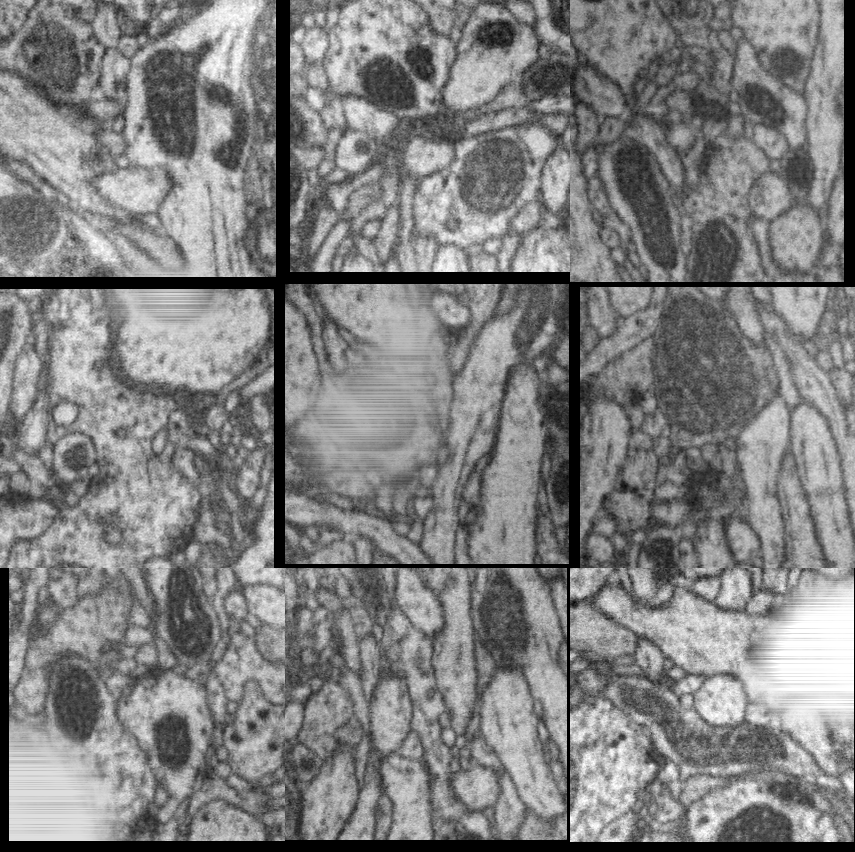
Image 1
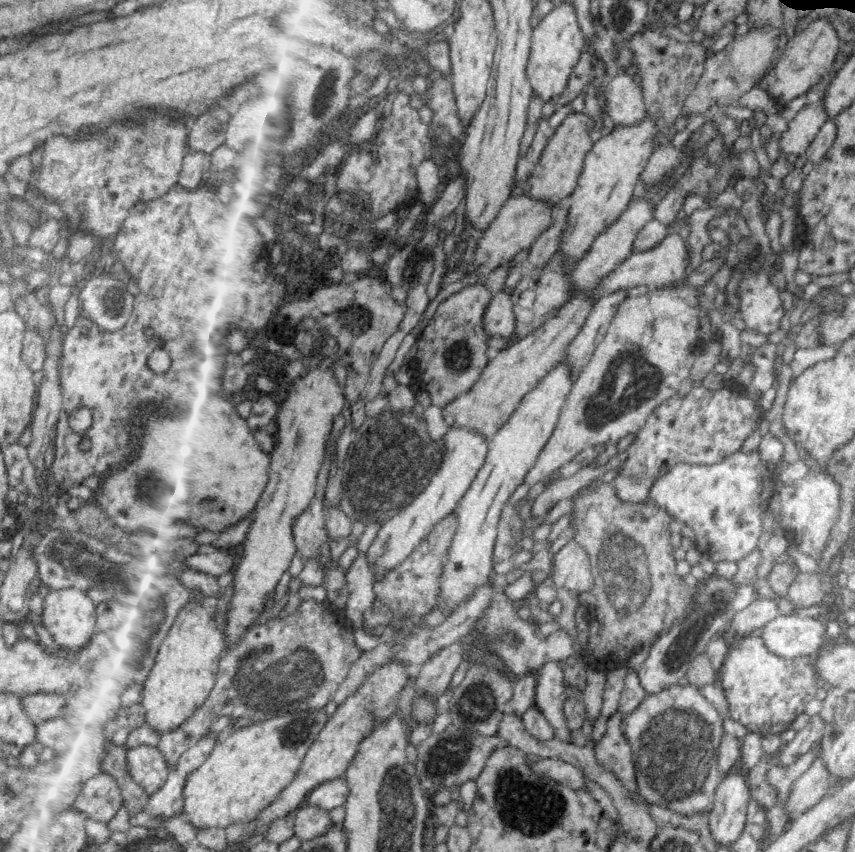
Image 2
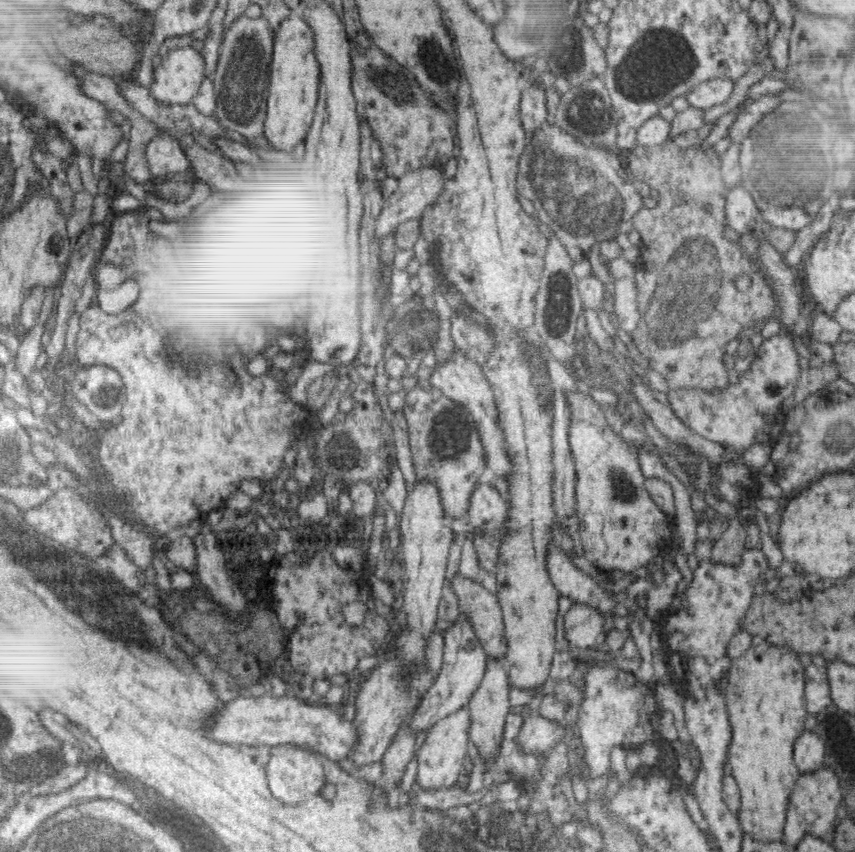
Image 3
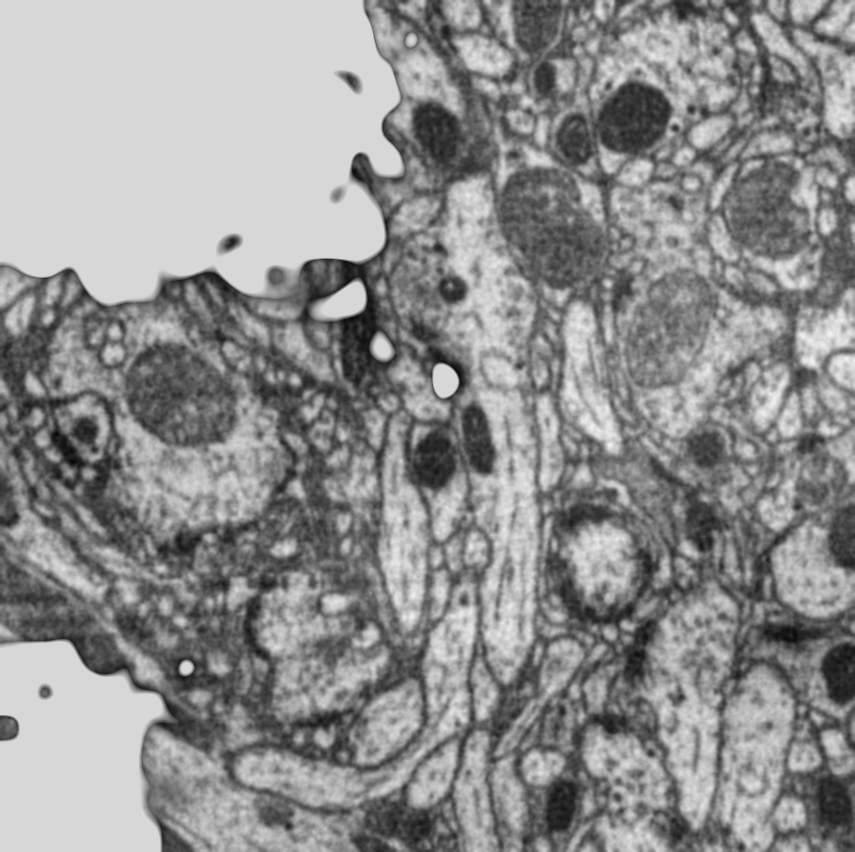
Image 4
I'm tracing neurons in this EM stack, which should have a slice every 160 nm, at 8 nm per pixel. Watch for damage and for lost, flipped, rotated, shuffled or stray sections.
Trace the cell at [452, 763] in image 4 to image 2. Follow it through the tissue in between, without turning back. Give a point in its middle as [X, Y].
[557, 41]

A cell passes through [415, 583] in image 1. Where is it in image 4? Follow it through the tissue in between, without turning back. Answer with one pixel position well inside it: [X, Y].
[485, 694]

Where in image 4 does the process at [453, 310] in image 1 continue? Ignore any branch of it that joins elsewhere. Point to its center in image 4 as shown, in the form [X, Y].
[484, 56]

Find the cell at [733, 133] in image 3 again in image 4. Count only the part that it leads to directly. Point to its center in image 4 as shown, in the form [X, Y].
[769, 142]

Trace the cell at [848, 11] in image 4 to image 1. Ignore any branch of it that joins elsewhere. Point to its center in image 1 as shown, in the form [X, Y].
[494, 49]

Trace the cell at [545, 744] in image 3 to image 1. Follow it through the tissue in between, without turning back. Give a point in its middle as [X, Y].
[477, 789]

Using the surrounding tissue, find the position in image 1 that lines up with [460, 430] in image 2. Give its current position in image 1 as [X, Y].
[753, 428]

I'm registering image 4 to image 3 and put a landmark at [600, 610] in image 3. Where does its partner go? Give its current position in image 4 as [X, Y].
[581, 652]

